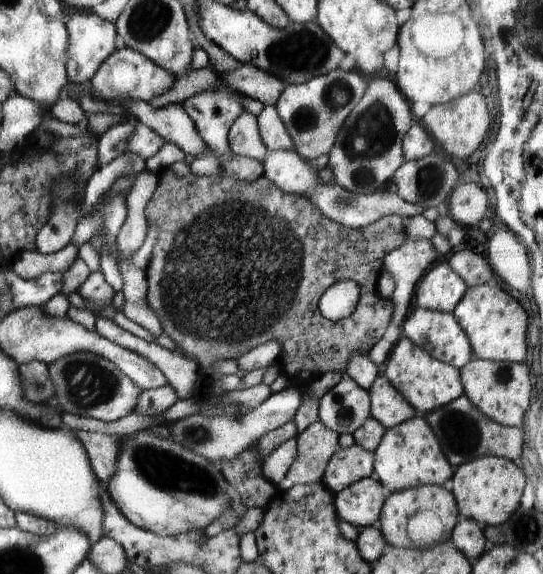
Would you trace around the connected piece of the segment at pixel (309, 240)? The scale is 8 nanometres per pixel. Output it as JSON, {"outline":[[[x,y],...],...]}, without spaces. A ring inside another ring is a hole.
{"outline":[[[169,169],[161,171],[158,176],[159,183],[157,184],[157,189],[155,189],[154,197],[147,203],[145,209],[146,215],[149,217],[149,223],[153,221],[153,225],[157,225],[157,229],[159,229],[157,243],[153,247],[151,259],[145,269],[148,283],[146,303],[157,313],[157,319],[161,321],[164,333],[172,341],[175,341],[178,349],[185,356],[189,356],[198,362],[202,376],[212,379],[223,377],[215,369],[215,363],[217,361],[236,360],[249,350],[275,339],[281,345],[281,349],[283,349],[278,363],[281,365],[284,373],[291,377],[291,385],[301,390],[304,386],[310,386],[310,383],[313,383],[319,377],[323,377],[323,374],[327,372],[340,373],[344,376],[345,369],[347,369],[347,365],[351,361],[351,355],[353,353],[361,353],[361,355],[368,354],[369,349],[383,337],[385,330],[392,321],[393,300],[384,298],[380,294],[378,290],[378,279],[381,275],[381,269],[384,266],[385,256],[407,239],[402,217],[399,217],[397,214],[386,215],[367,227],[356,227],[354,230],[353,227],[342,226],[341,223],[334,222],[328,217],[325,217],[309,199],[305,199],[301,195],[283,193],[275,183],[271,183],[271,180],[265,174],[261,175],[253,183],[239,181],[239,179],[229,177],[229,175],[195,177],[195,175],[190,173],[183,177],[177,177]],[[343,279],[351,279],[351,281],[357,283],[357,287],[360,289],[359,305],[357,305],[355,311],[349,317],[333,321],[323,317],[323,314],[319,313],[319,300],[328,287],[331,287],[337,281],[343,281]]]}

